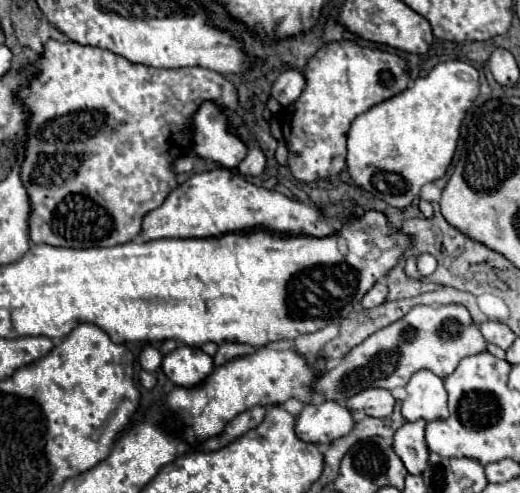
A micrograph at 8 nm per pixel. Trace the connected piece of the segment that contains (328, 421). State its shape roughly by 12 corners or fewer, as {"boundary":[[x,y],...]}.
{"boundary":[[338,402],[306,404],[294,432],[312,444],[330,444],[354,426]]}

